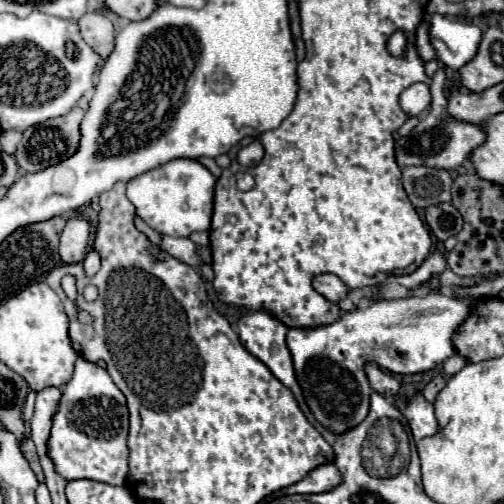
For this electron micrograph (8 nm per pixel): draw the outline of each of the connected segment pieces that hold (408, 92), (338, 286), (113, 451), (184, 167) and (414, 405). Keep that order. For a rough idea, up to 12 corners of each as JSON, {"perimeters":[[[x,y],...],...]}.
{"perimeters":[[[422,82],[400,94],[408,116],[420,116],[430,106],[430,90]],[[334,274],[312,280],[316,292],[330,302],[348,296],[348,286]],[[78,358],[46,442],[56,474],[126,484],[124,394]],[[176,158],[126,194],[156,232],[210,228],[216,178]],[[410,398],[404,416],[414,440],[436,434],[434,406]]]}

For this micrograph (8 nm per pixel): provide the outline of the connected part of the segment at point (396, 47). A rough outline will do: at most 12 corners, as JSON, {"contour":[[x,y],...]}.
{"contour":[[396,32],[388,40],[392,56],[404,56],[406,34]]}

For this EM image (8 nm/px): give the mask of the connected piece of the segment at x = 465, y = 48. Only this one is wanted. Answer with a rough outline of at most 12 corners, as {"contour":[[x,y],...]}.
{"contour":[[426,14],[438,60],[460,70],[482,36],[478,26]]}

